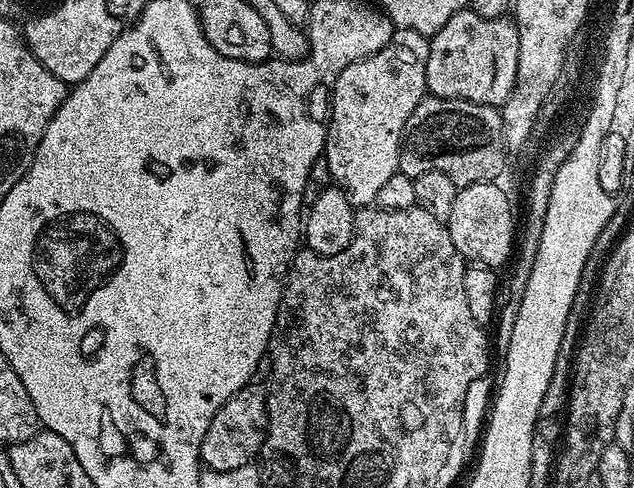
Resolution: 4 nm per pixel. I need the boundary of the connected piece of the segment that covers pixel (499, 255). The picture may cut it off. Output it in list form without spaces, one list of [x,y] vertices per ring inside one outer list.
[[[490,181],[465,185],[458,190],[453,200],[453,209],[445,224],[453,239],[453,247],[457,247],[467,263],[500,267],[512,260],[517,245],[517,221],[515,225],[511,201],[506,191],[499,187]]]

